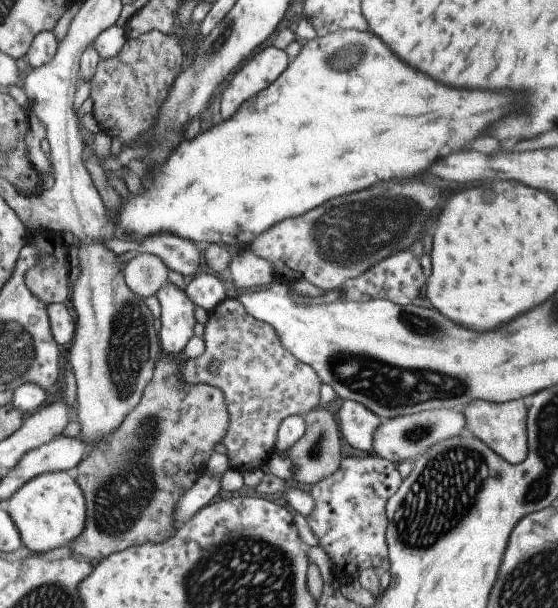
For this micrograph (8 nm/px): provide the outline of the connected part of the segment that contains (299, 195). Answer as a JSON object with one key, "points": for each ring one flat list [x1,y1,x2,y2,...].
{"points":[[336,30,323,36,315,36,310,40,303,40,300,52,289,60,286,69,268,87,243,101,230,119,222,120,218,125,212,124,206,131,199,132,190,141,182,140,180,145,176,145,170,151,170,155,162,163,156,163,154,167,148,169,148,175,141,179,142,189,138,193,128,192,126,197,120,198,114,225,111,226,111,229,108,228,109,236,113,234,119,236,119,234,126,232,124,235,128,235,132,241,142,241,142,239,156,235,156,233,170,233,170,235,178,235,178,237,192,242,218,243,218,245,228,247,230,255,236,255,236,253,244,250,244,247,248,248,254,237,268,231,272,225,276,225,278,221,282,221,286,217,298,217,298,215,322,205,324,201,334,199,336,196,342,197,360,191,360,189,363,190,364,187,370,187,374,181,412,177,412,175,424,171,434,159,468,145,490,121,494,121,494,117,498,117,498,113,502,113,500,111,502,101,508,101,508,93,504,93,504,97,502,97,502,93,494,95,494,93,486,93,486,91,462,93,462,89,450,89,450,87,444,87,444,85,430,81,424,73,418,73,418,71,402,65,398,59,394,59,386,45,368,30,360,32]]}

